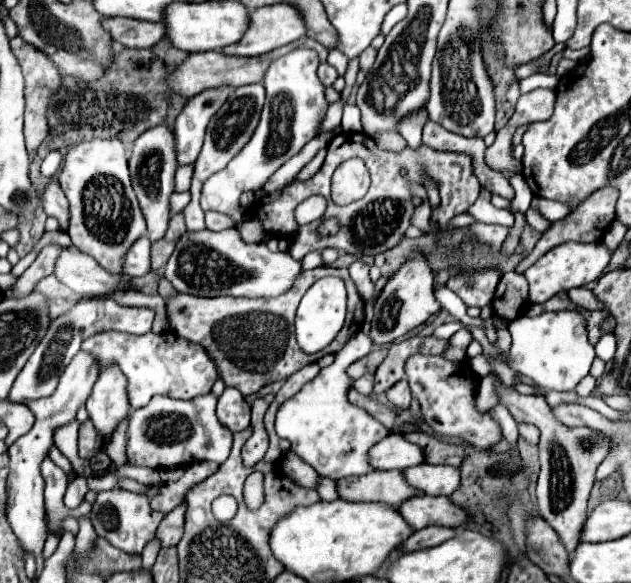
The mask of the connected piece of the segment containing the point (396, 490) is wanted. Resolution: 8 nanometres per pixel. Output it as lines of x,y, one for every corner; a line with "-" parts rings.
398,470
390,472
370,472
362,476
350,476
336,480
338,496
350,502
382,502
388,506
398,506
416,494

